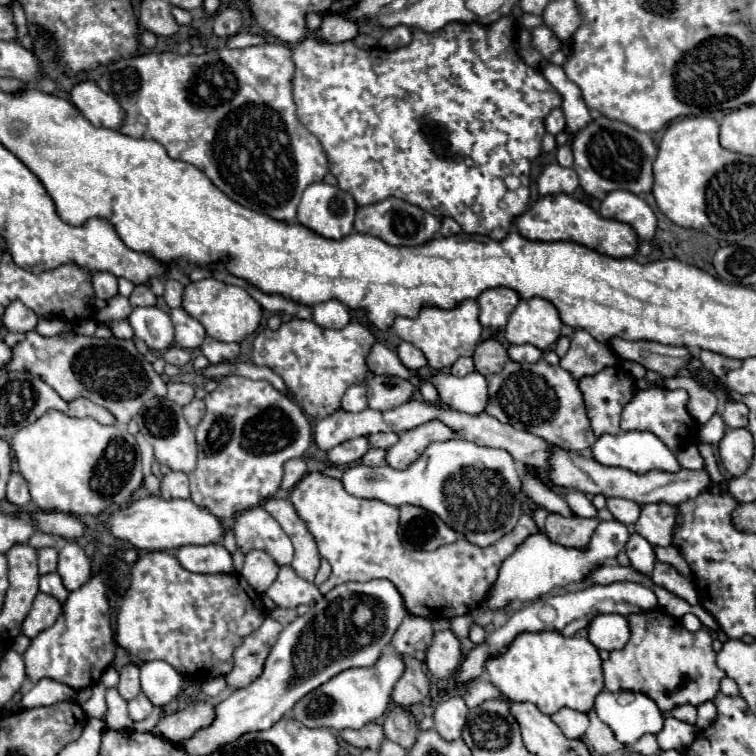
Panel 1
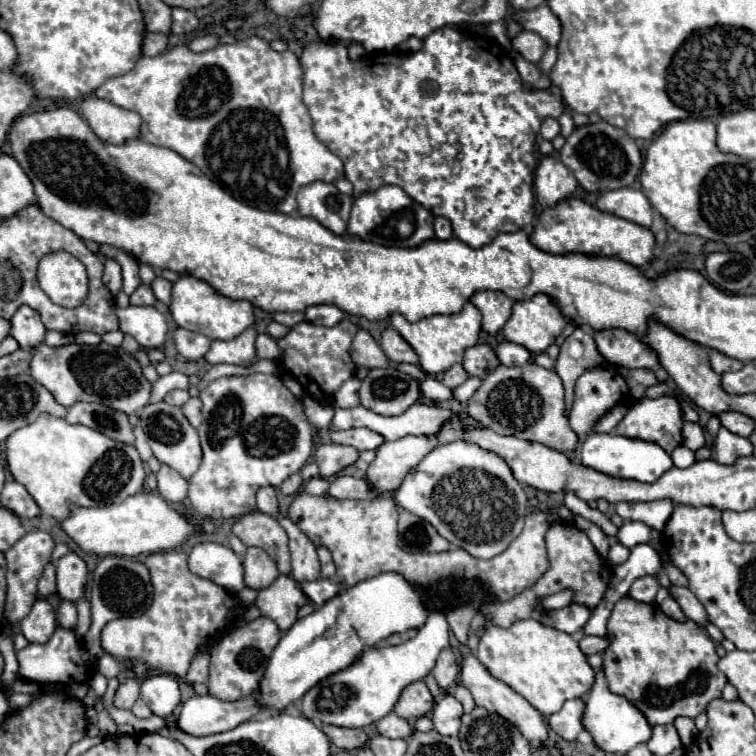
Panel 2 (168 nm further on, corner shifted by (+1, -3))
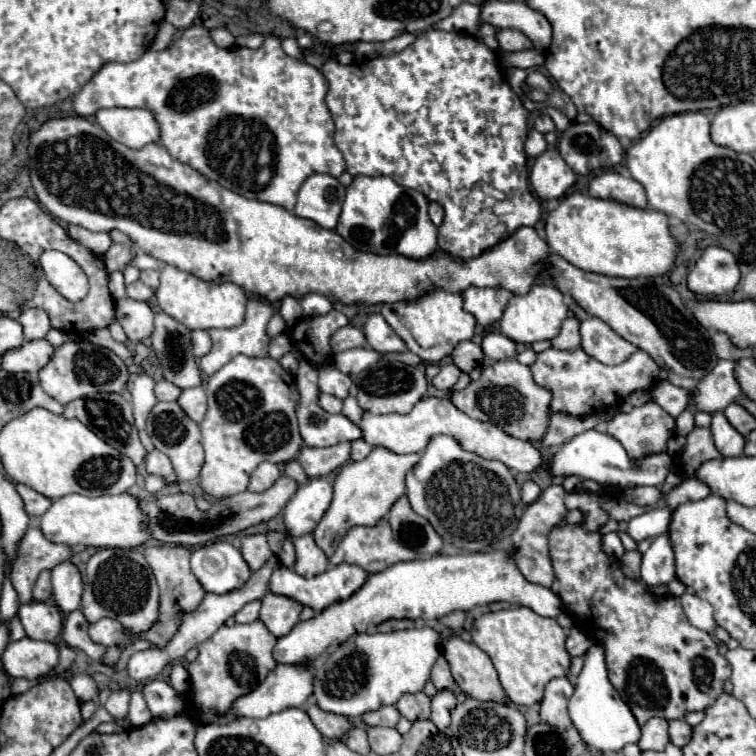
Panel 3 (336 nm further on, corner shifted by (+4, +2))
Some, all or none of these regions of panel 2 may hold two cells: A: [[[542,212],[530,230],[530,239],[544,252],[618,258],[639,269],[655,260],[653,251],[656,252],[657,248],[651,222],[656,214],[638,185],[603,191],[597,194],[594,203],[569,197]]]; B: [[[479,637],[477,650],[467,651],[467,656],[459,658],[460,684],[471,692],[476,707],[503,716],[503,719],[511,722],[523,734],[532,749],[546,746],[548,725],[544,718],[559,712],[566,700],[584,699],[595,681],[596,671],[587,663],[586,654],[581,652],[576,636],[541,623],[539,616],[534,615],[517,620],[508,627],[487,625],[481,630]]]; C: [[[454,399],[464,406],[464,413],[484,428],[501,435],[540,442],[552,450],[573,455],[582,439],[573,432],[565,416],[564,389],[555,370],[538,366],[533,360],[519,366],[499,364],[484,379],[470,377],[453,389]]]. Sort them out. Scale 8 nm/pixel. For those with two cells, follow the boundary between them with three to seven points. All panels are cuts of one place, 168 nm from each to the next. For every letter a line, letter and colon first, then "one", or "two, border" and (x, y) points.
A: two, border (593, 203), (600, 210), (608, 211), (652, 229)
B: two, border (475, 652), (476, 657), (495, 678), (507, 683), (544, 717)
C: two, border (482, 379), (474, 393), (463, 404)

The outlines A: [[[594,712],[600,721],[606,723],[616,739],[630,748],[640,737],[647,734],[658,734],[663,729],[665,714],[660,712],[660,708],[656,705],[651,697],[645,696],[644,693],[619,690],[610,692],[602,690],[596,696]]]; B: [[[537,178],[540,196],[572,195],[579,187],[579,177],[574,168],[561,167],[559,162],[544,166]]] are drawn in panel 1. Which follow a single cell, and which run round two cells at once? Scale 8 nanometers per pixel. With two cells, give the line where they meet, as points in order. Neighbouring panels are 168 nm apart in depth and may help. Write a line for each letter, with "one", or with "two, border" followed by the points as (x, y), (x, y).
A: one
B: one

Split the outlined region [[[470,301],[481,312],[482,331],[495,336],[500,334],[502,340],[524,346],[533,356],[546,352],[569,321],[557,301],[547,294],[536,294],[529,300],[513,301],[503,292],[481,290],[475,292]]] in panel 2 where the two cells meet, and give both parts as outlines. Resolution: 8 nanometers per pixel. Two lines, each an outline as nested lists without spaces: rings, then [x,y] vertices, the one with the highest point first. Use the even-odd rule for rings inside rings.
[[[495,290],[475,292],[470,301],[481,312],[482,331],[499,336],[511,316],[514,301],[503,292]]]
[[[536,294],[529,300],[514,301],[511,316],[503,326],[500,336],[504,341],[524,346],[535,356],[546,352],[555,343],[555,338],[561,335],[568,321],[552,296]]]

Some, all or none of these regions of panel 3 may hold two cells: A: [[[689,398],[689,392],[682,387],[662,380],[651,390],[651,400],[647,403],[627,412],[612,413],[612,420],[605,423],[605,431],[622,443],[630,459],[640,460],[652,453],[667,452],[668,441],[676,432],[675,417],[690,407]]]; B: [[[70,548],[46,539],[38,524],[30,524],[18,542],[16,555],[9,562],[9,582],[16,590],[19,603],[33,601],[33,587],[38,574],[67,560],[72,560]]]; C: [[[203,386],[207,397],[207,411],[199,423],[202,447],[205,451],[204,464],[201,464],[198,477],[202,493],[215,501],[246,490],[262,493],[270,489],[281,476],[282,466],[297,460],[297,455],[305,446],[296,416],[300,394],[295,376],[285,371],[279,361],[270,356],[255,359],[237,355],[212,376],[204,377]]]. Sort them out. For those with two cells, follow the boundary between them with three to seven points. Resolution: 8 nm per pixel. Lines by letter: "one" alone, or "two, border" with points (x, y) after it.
A: two, border (651, 400), (655, 400), (674, 417)
B: one
C: two, border (281, 467), (273, 462), (262, 462), (251, 473), (247, 485), (248, 489)

